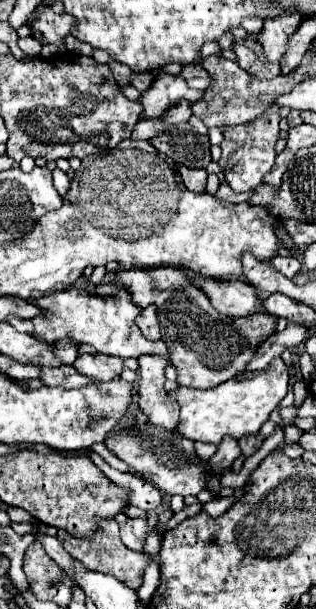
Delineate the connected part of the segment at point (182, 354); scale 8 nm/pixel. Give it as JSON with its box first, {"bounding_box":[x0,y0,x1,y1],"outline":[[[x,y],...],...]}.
{"bounding_box":[117,268,277,390],"outline":[[[177,268],[123,270],[117,274],[117,280],[121,284],[125,282],[137,306],[157,306],[161,338],[167,344],[171,366],[175,366],[177,370],[179,386],[205,390],[245,372],[259,344],[269,338],[277,326],[277,318],[267,312],[251,314],[251,322],[225,324],[227,320],[219,312],[215,312],[207,296],[187,280],[183,270]]]}

